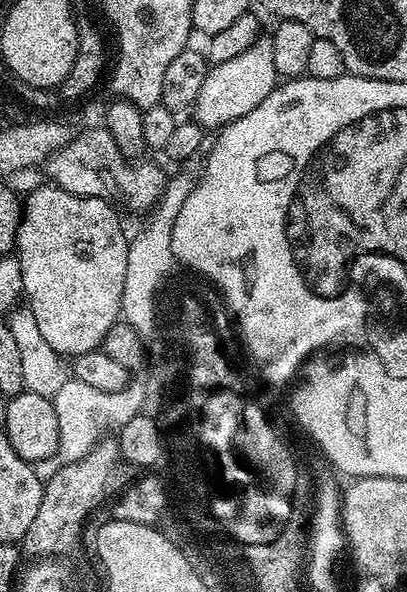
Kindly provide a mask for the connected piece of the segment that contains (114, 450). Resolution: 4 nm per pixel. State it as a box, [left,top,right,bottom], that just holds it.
[21,438,121,560]

